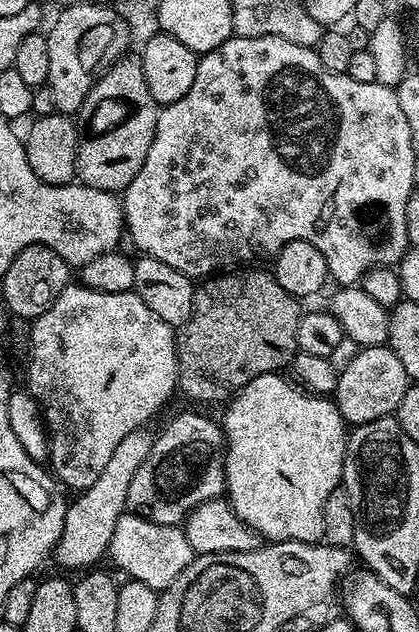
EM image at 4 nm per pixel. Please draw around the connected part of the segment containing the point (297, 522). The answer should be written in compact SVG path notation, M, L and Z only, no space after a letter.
M280 372L259 375L237 390L228 402L229 410L223 420L225 493L229 506L243 523L252 526L266 542L302 541L316 545L323 538L323 507L327 495L342 484L347 423L332 400L302 391L292 380L284 381L281 376Z

